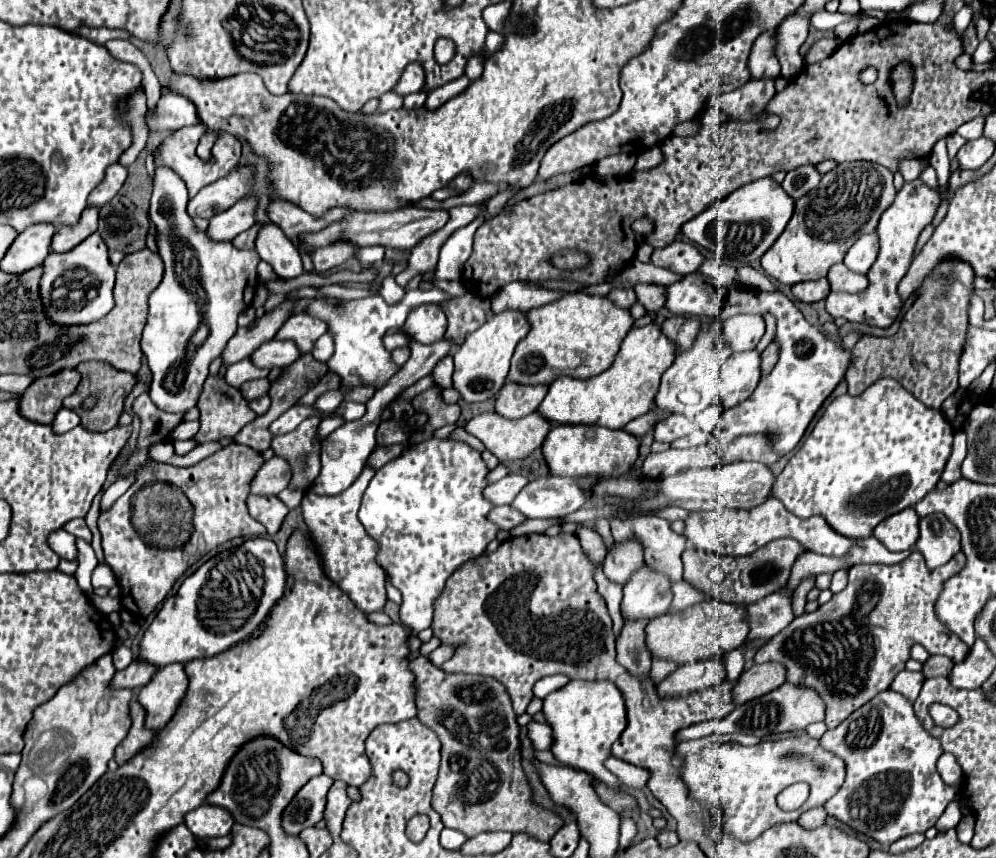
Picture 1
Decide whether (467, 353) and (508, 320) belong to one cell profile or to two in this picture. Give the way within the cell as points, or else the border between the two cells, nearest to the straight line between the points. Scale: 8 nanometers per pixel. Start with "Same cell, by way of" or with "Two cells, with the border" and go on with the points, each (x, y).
Same cell, by way of (487, 350)

